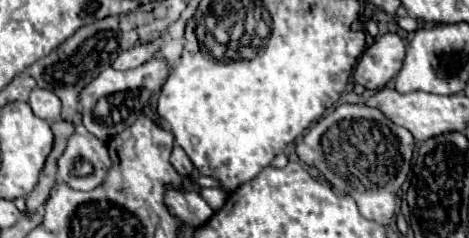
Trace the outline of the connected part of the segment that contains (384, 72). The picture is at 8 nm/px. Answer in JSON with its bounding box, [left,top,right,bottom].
[354,33,404,91]

